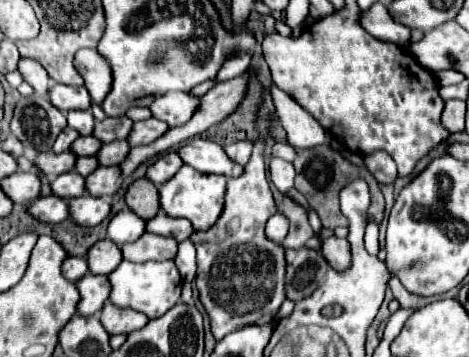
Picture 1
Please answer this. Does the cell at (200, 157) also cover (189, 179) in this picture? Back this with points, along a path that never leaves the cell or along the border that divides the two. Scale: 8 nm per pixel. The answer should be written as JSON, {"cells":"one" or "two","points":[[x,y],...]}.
{"cells":"two","points":[[183,164],[193,167],[196,171],[200,171],[200,173],[225,175],[227,178]]}

